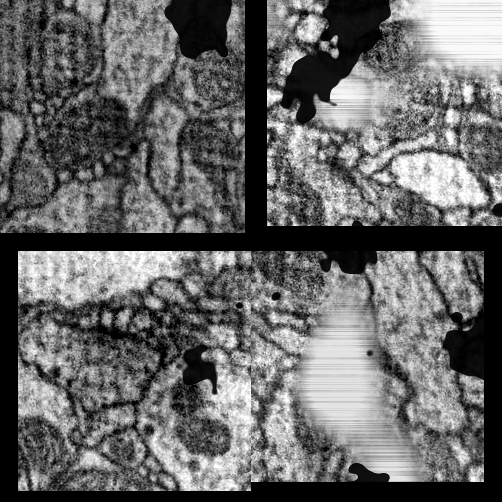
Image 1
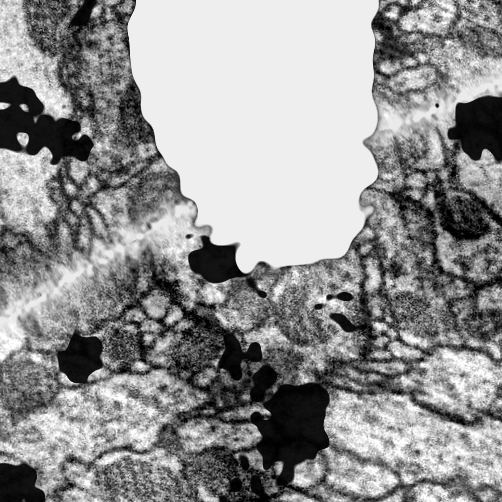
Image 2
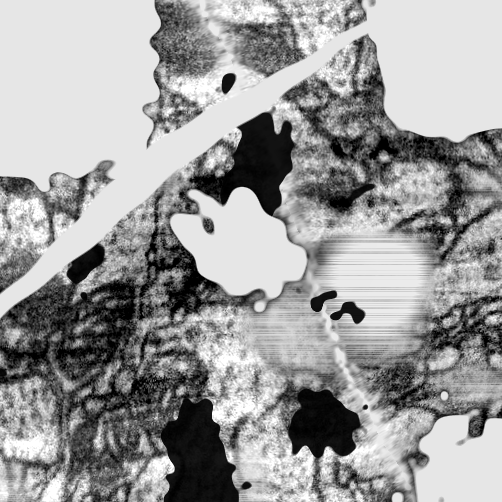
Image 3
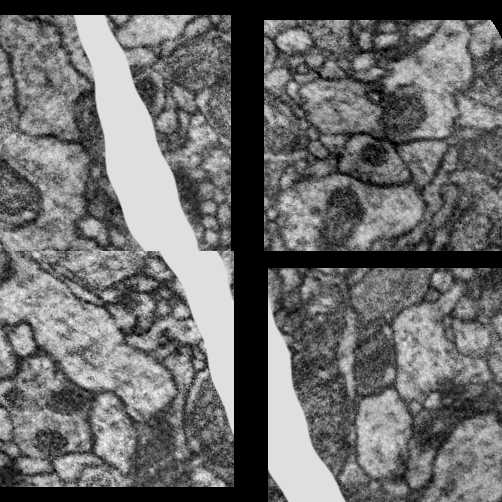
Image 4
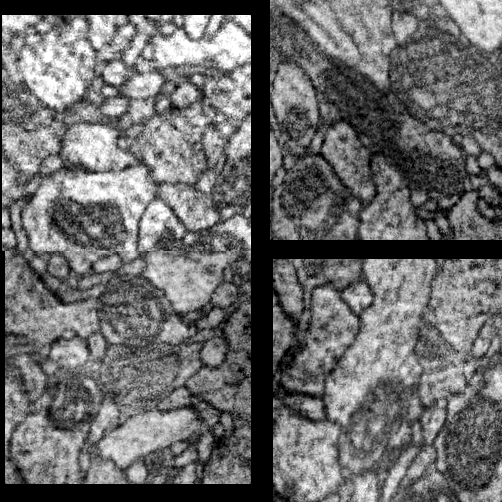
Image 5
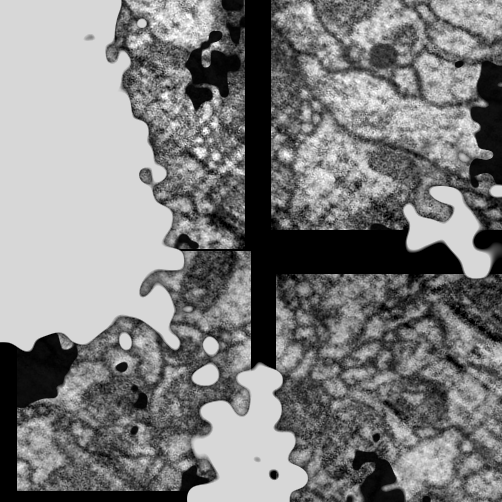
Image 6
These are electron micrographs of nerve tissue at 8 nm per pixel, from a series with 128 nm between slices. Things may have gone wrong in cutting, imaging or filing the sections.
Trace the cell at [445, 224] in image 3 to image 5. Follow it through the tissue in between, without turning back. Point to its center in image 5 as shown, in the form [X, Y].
[162, 232]

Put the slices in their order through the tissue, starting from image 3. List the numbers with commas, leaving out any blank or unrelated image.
3, 4, 5, 6, 1, 2

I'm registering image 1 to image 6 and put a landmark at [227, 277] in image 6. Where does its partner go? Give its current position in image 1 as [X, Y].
[198, 449]

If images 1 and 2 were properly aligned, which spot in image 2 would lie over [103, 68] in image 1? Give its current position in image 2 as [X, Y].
[129, 377]

